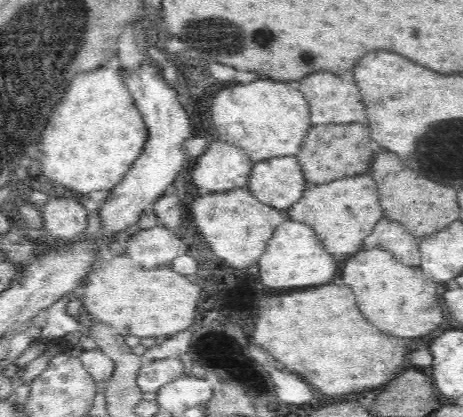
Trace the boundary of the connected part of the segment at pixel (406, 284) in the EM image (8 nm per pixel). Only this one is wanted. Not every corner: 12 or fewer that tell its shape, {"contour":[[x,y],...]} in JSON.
{"contour":[[392,253],[352,255],[342,279],[384,333],[442,323],[438,285]]}

